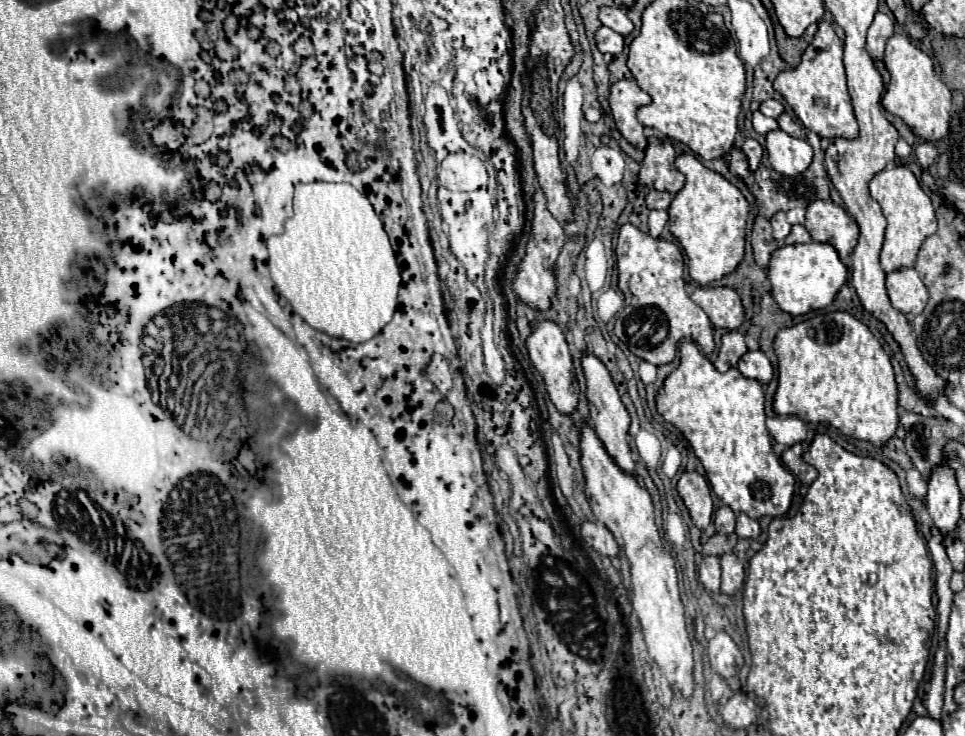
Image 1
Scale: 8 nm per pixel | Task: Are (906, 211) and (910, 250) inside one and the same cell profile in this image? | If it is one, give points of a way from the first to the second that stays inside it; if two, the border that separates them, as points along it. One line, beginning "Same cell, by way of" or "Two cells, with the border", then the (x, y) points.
Same cell, by way of (910, 230)

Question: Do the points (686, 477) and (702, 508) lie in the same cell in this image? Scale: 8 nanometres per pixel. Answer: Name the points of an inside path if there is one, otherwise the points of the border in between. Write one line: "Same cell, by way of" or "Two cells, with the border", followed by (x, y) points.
Same cell, by way of (689, 489)

